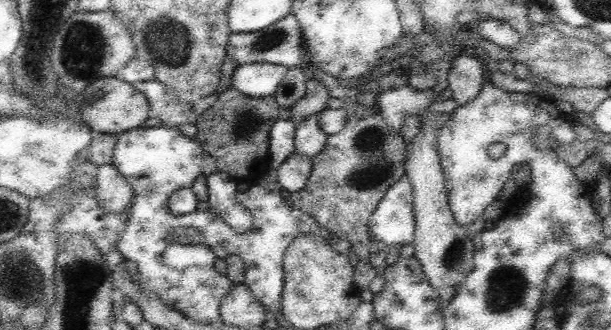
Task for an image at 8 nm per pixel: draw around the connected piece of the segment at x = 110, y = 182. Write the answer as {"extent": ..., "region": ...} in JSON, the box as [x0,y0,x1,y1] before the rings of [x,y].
{"extent":[94,163,134,215],"region":[[[113,163],[99,165],[94,182],[98,202],[109,213],[120,215],[133,201],[134,190],[132,191],[130,182]]]}

